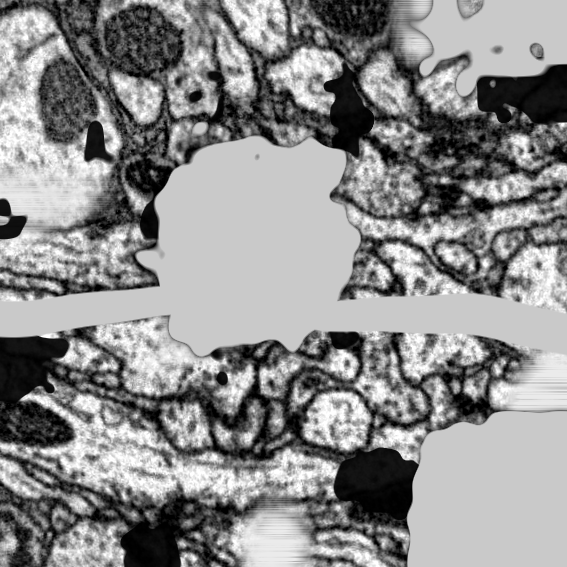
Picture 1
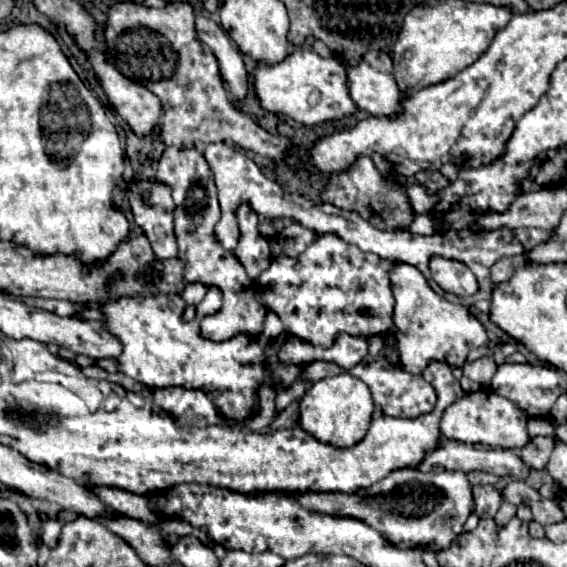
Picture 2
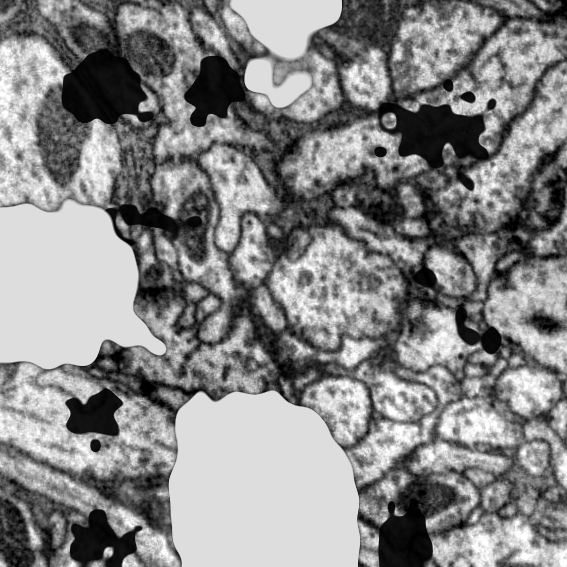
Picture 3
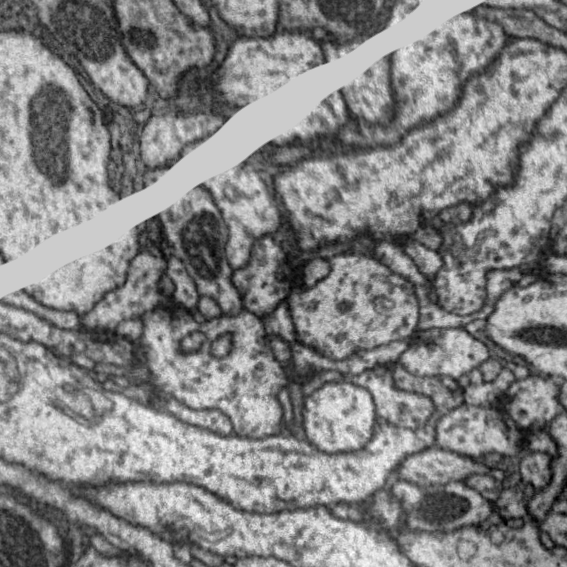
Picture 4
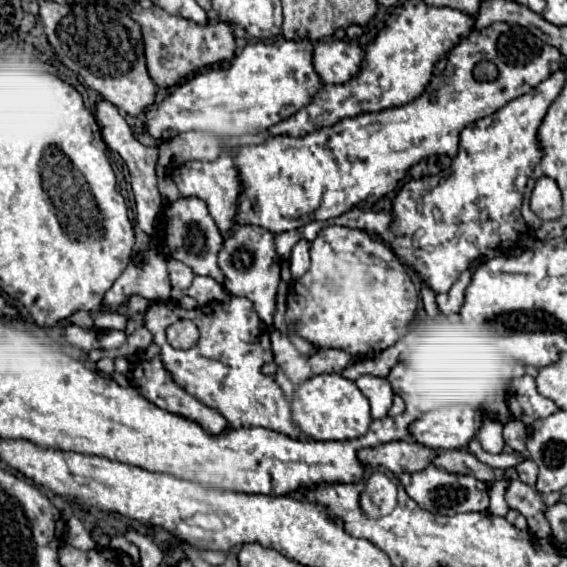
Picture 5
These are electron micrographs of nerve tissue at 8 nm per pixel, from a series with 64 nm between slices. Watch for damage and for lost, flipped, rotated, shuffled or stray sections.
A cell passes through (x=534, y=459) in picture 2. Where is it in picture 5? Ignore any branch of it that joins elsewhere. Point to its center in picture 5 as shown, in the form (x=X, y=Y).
(x=528, y=471)

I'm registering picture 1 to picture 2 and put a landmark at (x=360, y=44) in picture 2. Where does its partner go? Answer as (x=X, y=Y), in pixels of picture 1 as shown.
(x=361, y=36)

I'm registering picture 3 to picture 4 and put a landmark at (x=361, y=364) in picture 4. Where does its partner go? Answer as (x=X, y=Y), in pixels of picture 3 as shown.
(x=357, y=357)

